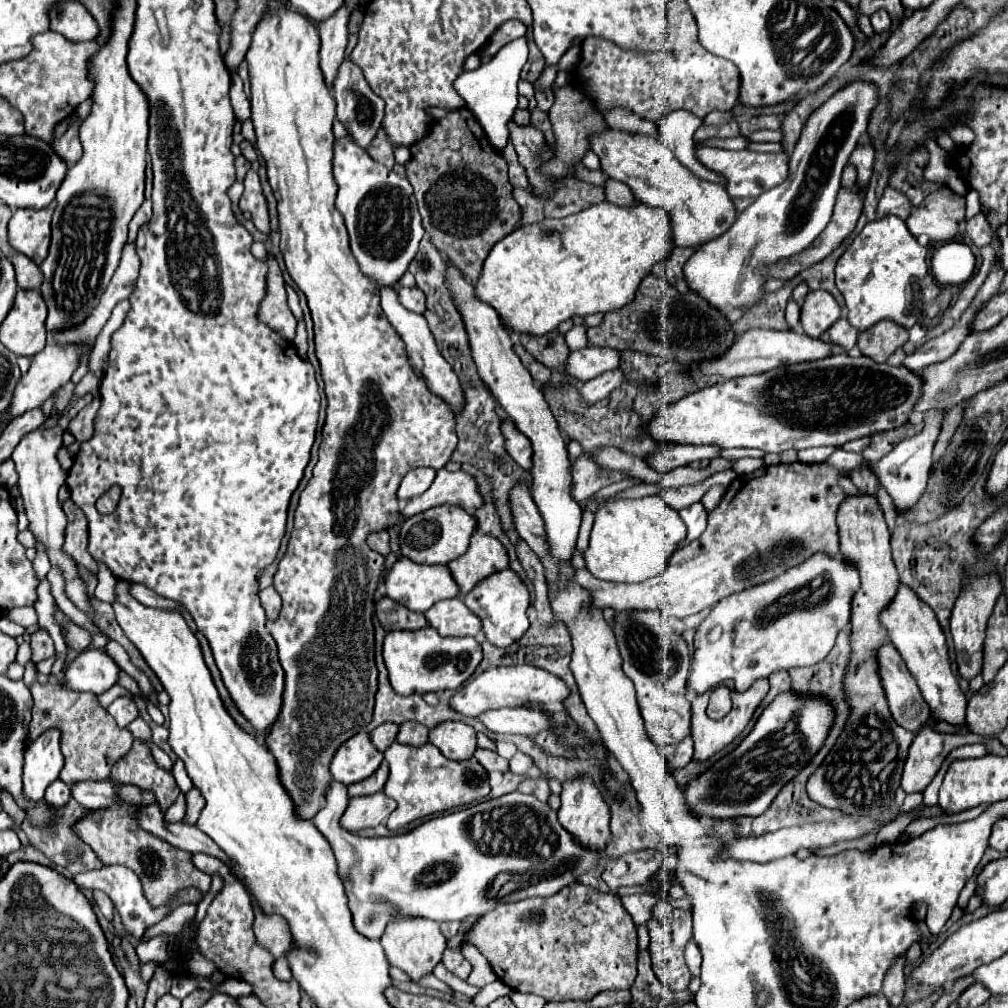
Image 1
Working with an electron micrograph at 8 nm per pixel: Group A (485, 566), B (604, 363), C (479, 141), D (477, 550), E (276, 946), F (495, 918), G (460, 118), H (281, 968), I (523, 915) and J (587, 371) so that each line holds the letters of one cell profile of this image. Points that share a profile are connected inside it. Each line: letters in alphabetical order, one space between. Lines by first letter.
A D
B J
C G
E
F I
H

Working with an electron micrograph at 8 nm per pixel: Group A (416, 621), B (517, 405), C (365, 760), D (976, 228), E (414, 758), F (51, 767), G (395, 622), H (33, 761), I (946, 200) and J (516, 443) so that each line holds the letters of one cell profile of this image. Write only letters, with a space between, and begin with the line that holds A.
A G
B
C
D
E
F H
I
J

